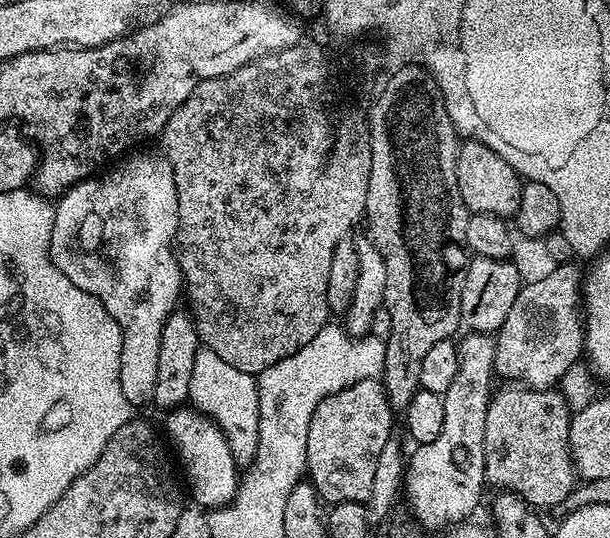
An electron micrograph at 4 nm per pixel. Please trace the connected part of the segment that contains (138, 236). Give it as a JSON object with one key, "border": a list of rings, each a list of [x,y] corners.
{"border":[[[142,152],[131,153],[102,172],[107,174],[87,176],[70,187],[57,199],[54,223],[50,229],[50,258],[56,268],[60,268],[60,272],[76,284],[76,288],[96,296],[108,312],[110,321],[122,330],[118,373],[120,392],[124,392],[124,400],[128,400],[134,408],[149,407],[153,403],[156,368],[160,365],[160,336],[168,316],[179,305],[184,290],[182,270],[172,249],[174,236],[178,233],[178,201],[172,164],[161,153],[138,153]]]}

